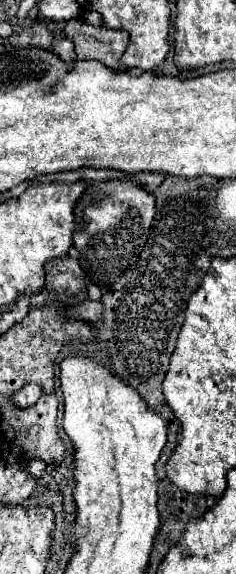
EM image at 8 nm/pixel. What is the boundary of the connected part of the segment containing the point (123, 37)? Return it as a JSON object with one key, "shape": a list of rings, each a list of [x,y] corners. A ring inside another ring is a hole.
{"shape":[[[70,19],[62,27],[80,59],[96,59],[110,69],[120,69],[120,53],[128,45],[128,33],[94,27],[84,19]]]}

